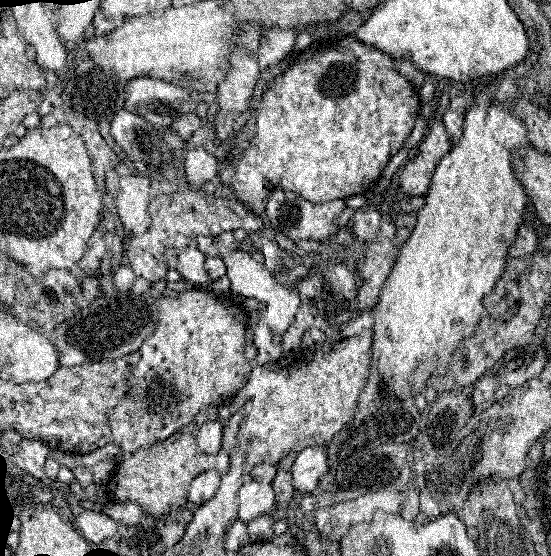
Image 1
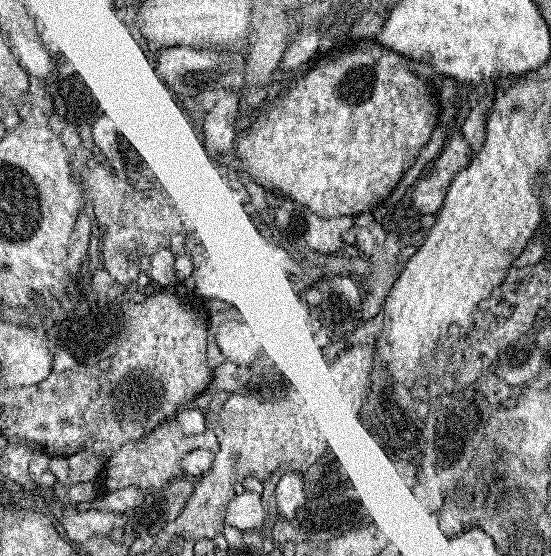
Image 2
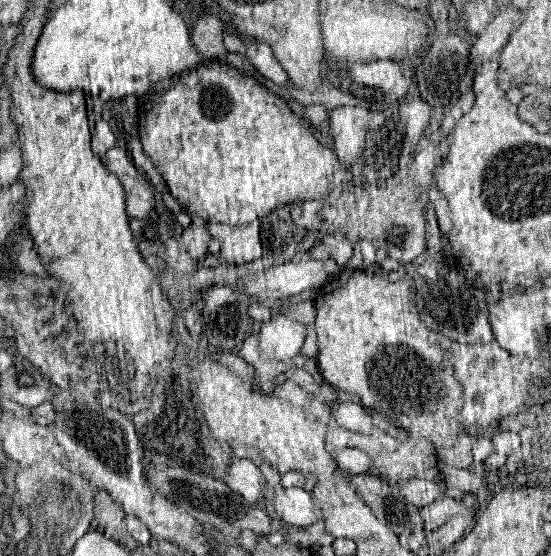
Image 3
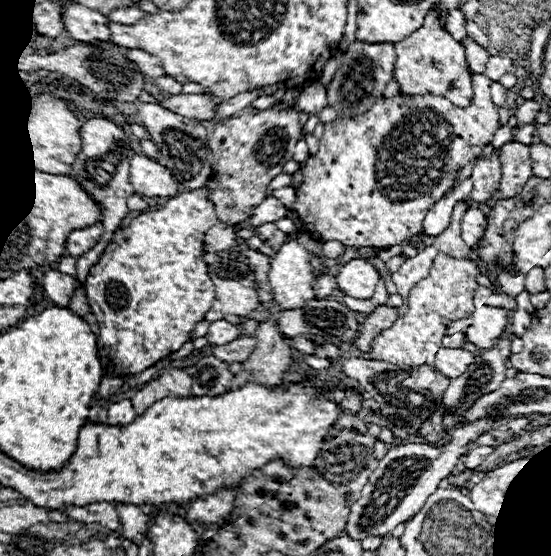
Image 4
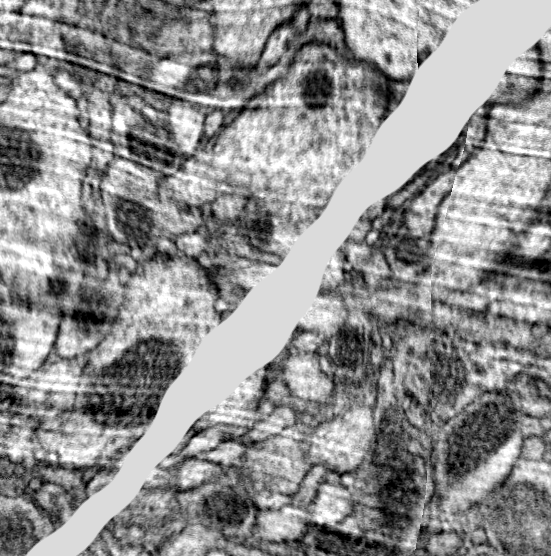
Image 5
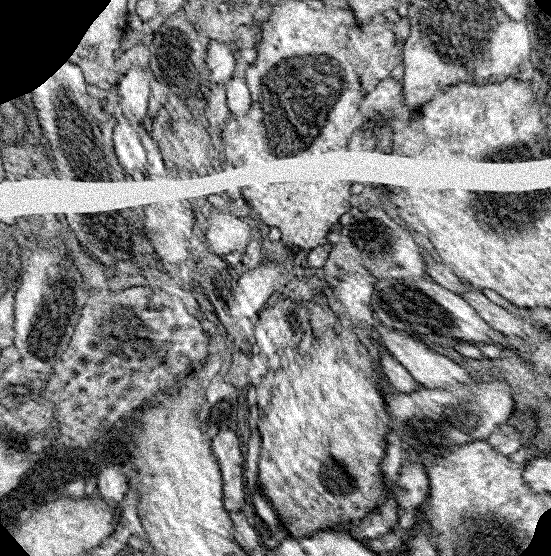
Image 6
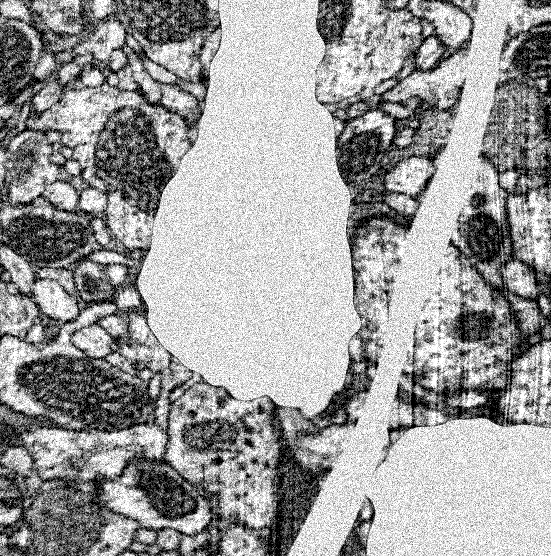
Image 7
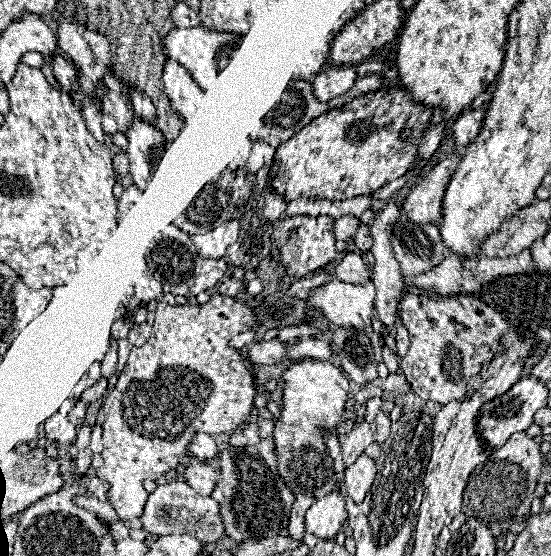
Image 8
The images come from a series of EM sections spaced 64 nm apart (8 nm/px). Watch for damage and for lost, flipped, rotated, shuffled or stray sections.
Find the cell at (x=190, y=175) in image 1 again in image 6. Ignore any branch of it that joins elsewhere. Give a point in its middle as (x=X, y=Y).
(x=430, y=367)

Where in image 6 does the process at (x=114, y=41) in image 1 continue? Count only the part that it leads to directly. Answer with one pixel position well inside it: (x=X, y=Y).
(x=505, y=444)

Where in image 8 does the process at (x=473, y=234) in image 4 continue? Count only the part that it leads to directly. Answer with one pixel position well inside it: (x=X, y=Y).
(x=202, y=477)

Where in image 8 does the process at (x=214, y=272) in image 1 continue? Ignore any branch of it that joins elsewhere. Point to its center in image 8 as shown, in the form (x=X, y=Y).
(x=230, y=287)

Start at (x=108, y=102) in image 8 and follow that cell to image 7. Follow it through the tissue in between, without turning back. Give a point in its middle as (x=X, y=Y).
(x=401, y=112)

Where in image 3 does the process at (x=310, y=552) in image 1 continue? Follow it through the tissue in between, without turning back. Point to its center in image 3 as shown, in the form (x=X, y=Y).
(x=247, y=541)

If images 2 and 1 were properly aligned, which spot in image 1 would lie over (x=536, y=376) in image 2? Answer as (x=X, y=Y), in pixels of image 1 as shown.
(x=538, y=377)

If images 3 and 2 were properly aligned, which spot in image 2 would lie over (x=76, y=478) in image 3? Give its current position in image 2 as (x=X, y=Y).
(x=488, y=472)

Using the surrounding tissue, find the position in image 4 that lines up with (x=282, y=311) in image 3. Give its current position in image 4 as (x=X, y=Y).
(x=325, y=270)

